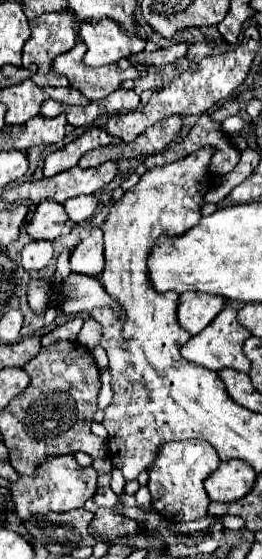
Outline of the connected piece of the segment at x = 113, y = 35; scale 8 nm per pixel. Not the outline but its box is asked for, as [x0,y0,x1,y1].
[80,21,146,67]

